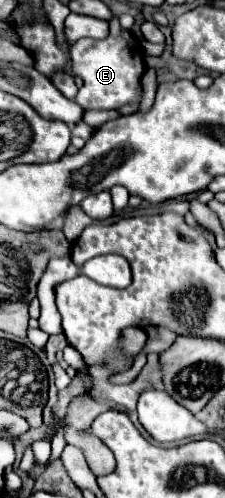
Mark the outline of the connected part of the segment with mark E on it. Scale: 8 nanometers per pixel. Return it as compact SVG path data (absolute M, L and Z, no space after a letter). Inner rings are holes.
M118 18L110 20L110 34L104 40L82 38L78 44L72 46L70 56L74 62L74 76L84 80L84 86L78 90L76 102L84 110L118 110L124 104L130 104L138 98L140 92L140 78L146 70L144 56L140 54L142 47L139 40L132 36L132 32L124 30Z

